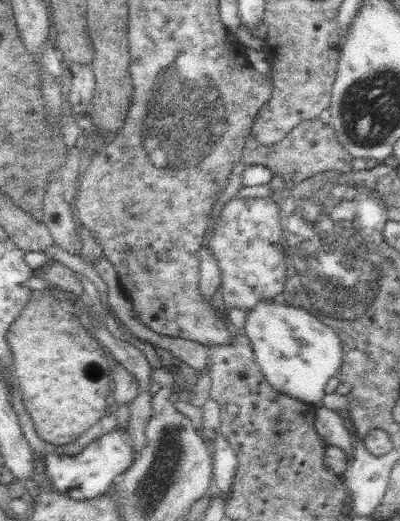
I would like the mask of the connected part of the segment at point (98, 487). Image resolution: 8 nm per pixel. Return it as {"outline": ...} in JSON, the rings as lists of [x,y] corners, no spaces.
{"outline":[[[116,428],[88,444],[76,455],[57,454],[54,447],[48,447],[44,462],[49,479],[57,491],[75,501],[93,500],[112,491],[114,481],[133,464],[132,440],[128,430]]]}

